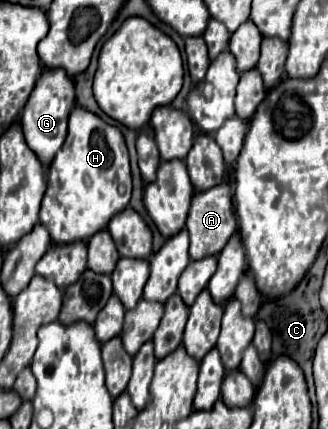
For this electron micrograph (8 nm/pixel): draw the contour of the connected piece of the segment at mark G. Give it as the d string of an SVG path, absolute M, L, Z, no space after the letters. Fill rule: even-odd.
M43 69L23 113L21 113L21 129L29 149L37 155L41 165L49 167L55 153L61 149L61 143L67 135L67 117L75 107L75 87L63 69Z

